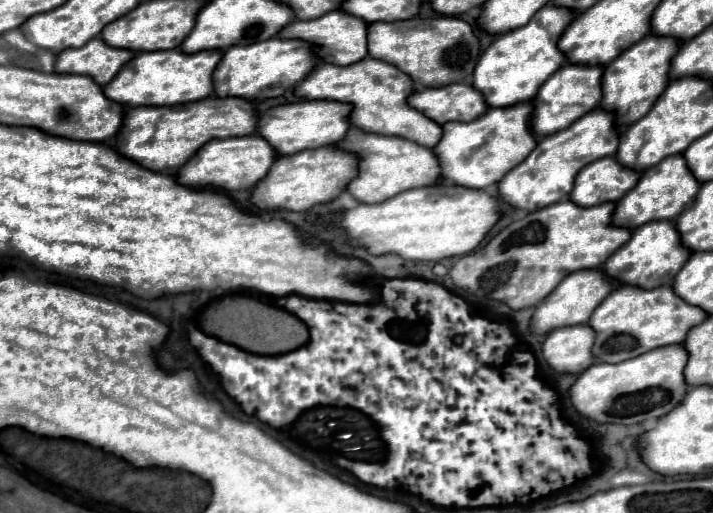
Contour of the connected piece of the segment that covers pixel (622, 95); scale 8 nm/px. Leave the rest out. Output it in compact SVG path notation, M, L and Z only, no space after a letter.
M647 35L639 43L631 45L627 51L623 51L617 59L613 59L603 73L603 99L601 107L607 111L613 111L617 115L617 127L625 129L629 123L635 123L641 119L641 115L647 115L657 99L667 89L671 77L669 77L669 63L673 55L677 55L681 47L681 41L677 37L663 37L663 35Z

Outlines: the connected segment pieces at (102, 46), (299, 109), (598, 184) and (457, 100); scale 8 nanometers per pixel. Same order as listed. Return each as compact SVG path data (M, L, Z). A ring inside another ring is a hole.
M95 37L87 45L79 49L65 49L57 55L55 73L79 73L79 75L93 75L101 87L105 87L117 71L129 59L133 59L133 51L121 51L115 47L109 47L103 39Z
M299 101L273 107L259 117L257 133L267 139L279 155L293 155L305 149L317 149L325 145L335 145L345 139L351 123L353 105L333 103L333 101Z
M603 157L583 167L575 179L571 191L573 203L581 207L593 207L601 203L617 203L625 191L631 191L639 183L639 173L617 163L615 157Z
M465 83L417 91L409 97L409 105L439 125L449 121L469 123L485 115L489 109L485 99L481 99L481 93L473 85Z

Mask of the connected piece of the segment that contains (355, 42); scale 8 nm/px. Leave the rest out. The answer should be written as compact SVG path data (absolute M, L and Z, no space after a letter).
M331 11L331 13L325 13L323 17L311 19L311 21L295 19L289 27L285 27L285 31L281 31L279 37L303 39L303 41L313 43L315 55L319 59L323 59L325 63L333 63L333 65L353 65L369 55L369 51L367 51L367 23L363 19L357 19L355 15L345 13L345 11Z

